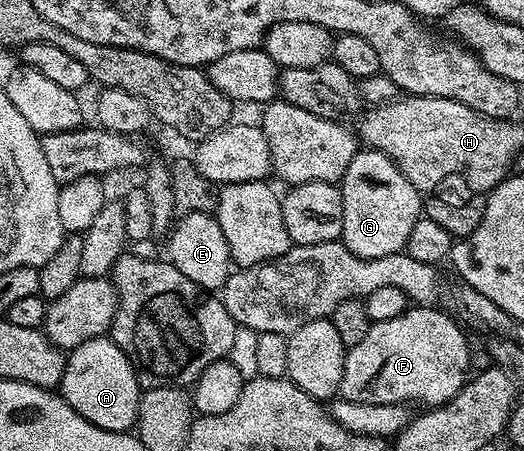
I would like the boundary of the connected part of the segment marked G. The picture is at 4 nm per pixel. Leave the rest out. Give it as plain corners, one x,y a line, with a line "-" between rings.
358,150
355,158
351,158
351,166
347,166
347,174
341,179
339,187
343,194
343,230
341,231
340,241
347,246
347,250
351,250
351,254
355,254
360,260
374,260
384,256
393,256
404,249
405,243
411,238
411,230
415,230
415,222
422,219
423,196
415,186
411,186
411,182
407,182
407,178
401,172
401,168
390,156
385,156
381,152
372,150

